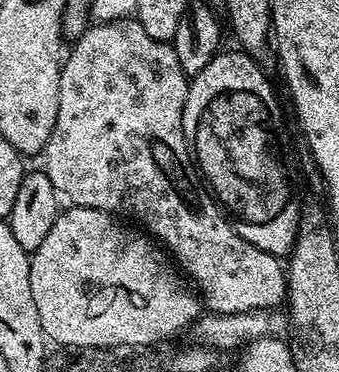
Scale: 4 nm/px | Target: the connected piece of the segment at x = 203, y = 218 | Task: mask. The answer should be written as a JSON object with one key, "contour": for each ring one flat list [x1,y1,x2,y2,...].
{"contour":[[127,18,91,23,86,31,73,41,73,44,74,49,71,52,69,49,68,55,62,61,56,126,52,130,44,149,44,157,46,156,44,171,46,177,52,182,52,186,57,190,59,197,66,199,67,196,70,199,69,203,79,208,95,208,101,212,109,212,115,218,125,218,127,221,135,220,135,222,130,221,135,225,143,224,143,226,138,226,145,229,159,245,164,246,165,251,172,257,173,263,192,281,201,303,205,307,207,304,210,307,207,309,211,313,223,316,224,314,259,312,265,308,277,309,287,299,287,280,283,261,279,257,252,246,252,242,248,242,244,238,240,238,240,234,236,234,236,230,216,203,213,195,204,187,203,181,192,163,192,153,182,129,182,111,190,85,186,71,180,66,180,58,176,58,173,43,151,38,144,31,144,26,140,26,137,18]]}

